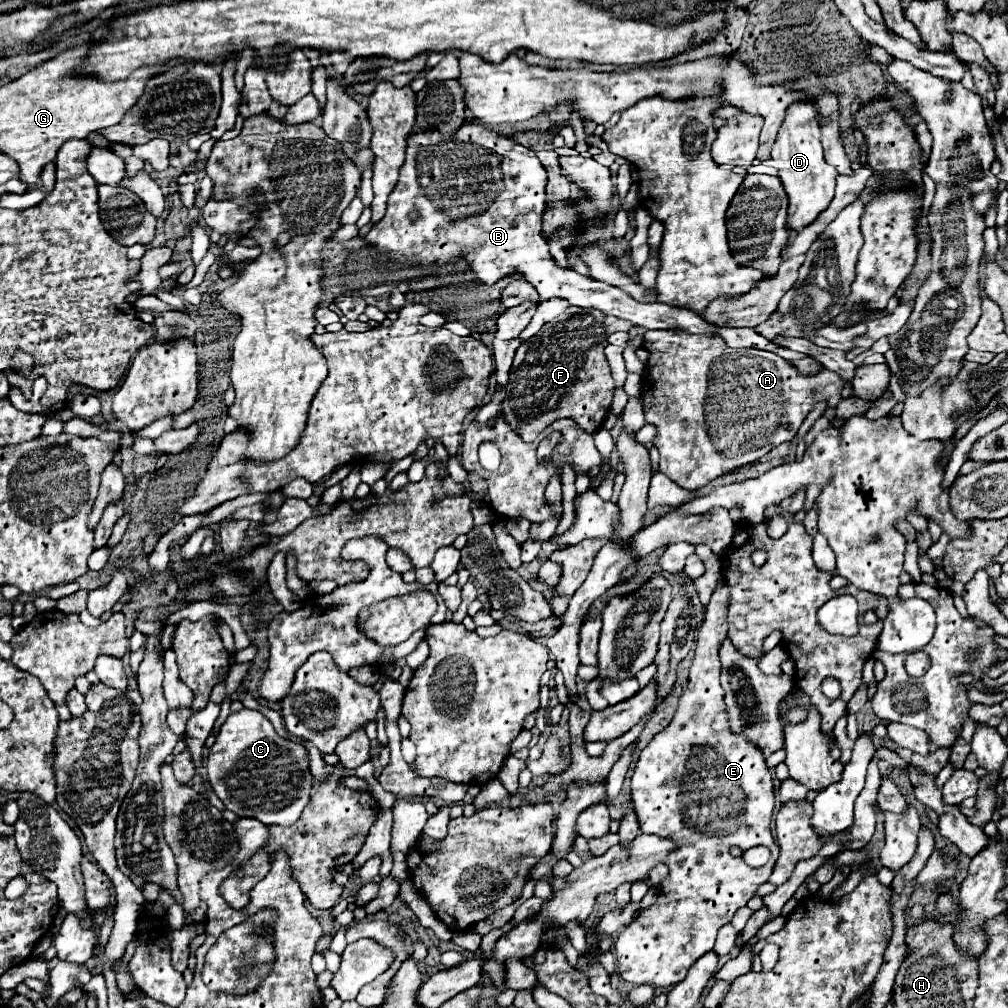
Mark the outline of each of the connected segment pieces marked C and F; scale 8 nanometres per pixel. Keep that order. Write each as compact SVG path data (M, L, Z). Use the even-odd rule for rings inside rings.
M242 709L226 719L220 733L216 735L216 743L208 751L208 761L206 761L208 779L218 799L226 805L226 809L236 813L238 817L252 817L264 825L288 827L298 821L302 809L308 805L310 799L312 775L308 771L306 753L308 751L300 743L276 735L272 723L260 711Z
M568 307L562 315L554 317L536 333L536 337L530 337L524 341L514 357L514 365L510 369L510 381L506 385L506 397L502 403L502 417L512 425L512 431L516 431L522 441L534 441L536 435L540 435L550 423L556 419L568 417L576 421L586 433L594 433L602 427L614 393L614 381L610 375L610 367L606 363L604 347L608 345L606 337L616 331L630 331L632 323L604 315L598 309L580 309L580 307Z

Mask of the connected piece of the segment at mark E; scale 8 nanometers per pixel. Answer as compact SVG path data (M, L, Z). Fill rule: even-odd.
M720 579L710 603L706 605L704 625L698 631L696 655L690 667L690 681L680 695L678 709L672 723L660 731L640 753L632 775L632 803L636 809L638 825L642 833L672 839L676 849L664 859L668 867L668 877L662 879L658 889L658 899L652 907L638 913L638 917L620 931L614 955L618 961L618 973L624 981L632 985L652 985L652 987L674 987L680 983L694 961L704 953L712 951L716 933L722 925L732 921L732 915L744 907L756 889L766 883L778 859L778 845L772 837L772 811L774 811L774 785L766 759L744 737L730 731L724 689L720 685L720 659L718 649L726 639L726 611L728 611L728 585ZM766 845L772 851L770 861L764 867L748 867L742 855L730 855L732 847L742 851Z

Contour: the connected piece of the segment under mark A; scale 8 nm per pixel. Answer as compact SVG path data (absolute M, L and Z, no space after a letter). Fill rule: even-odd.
M652 329L644 333L642 345L646 349L662 347L658 351L650 351L642 381L644 417L646 423L656 427L652 443L660 451L658 471L668 475L684 489L700 489L712 479L734 471L736 467L758 461L780 443L792 441L798 433L798 427L816 407L816 403L828 401L830 407L838 405L844 385L842 379L828 369L822 369L812 377L804 377L792 363L776 353L760 349L732 349L718 333L690 335L674 329Z

